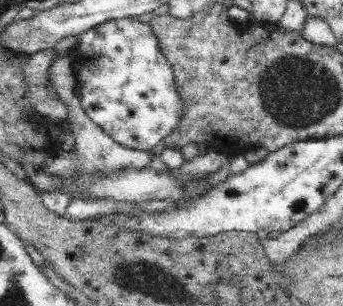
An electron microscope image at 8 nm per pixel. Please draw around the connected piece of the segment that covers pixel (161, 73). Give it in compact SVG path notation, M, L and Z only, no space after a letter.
M139 16L105 20L95 28L76 36L74 46L67 51L67 56L78 73L82 109L116 143L148 152L160 144L160 139L175 127L181 115L181 102L175 94L173 68L161 51L161 42L153 31L151 21L145 23Z

